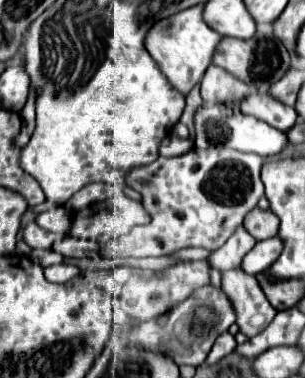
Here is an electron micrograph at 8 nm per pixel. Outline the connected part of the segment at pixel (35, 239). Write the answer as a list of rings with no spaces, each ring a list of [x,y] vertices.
[[[29,222],[25,228],[23,228],[23,242],[27,242],[31,248],[51,248],[59,236],[57,234],[51,234],[51,232],[45,232],[43,228],[39,228],[35,222]]]

